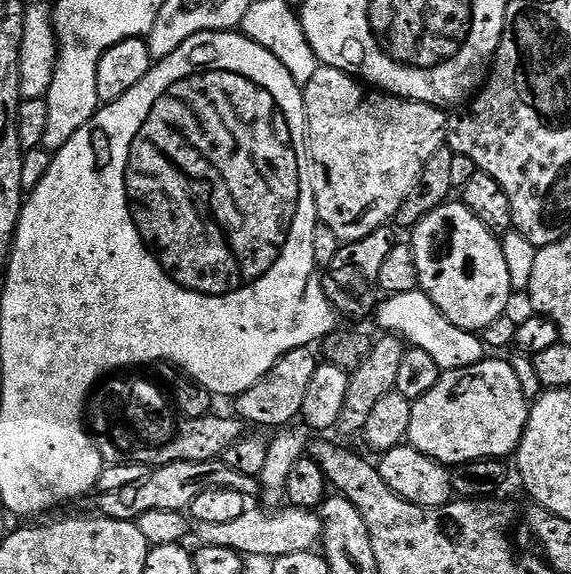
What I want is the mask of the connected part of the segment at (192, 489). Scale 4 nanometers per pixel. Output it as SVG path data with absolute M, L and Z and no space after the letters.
M224 459L208 460L207 462L171 462L162 468L150 471L143 482L131 482L131 486L123 486L120 490L100 493L96 498L96 515L106 516L112 520L137 521L143 514L151 510L171 510L185 512L203 494L203 490L222 488L223 490L239 490L246 498L258 495L258 477L239 474L239 470L231 470Z

